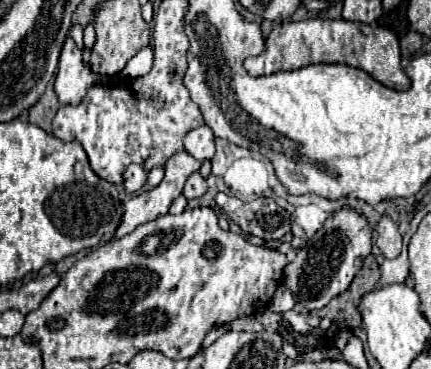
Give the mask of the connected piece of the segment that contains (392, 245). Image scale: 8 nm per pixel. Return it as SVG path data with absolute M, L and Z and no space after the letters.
M383 215L377 225L377 241L375 243L381 249L381 253L385 255L385 259L395 259L401 253L401 233L387 215Z

